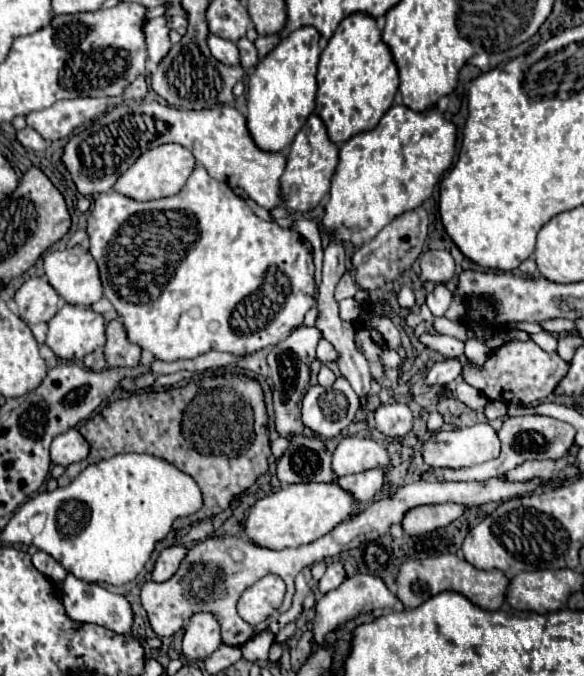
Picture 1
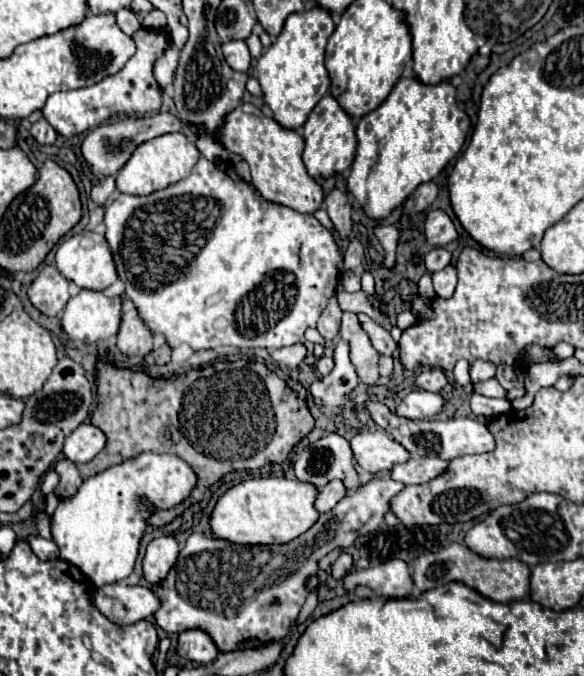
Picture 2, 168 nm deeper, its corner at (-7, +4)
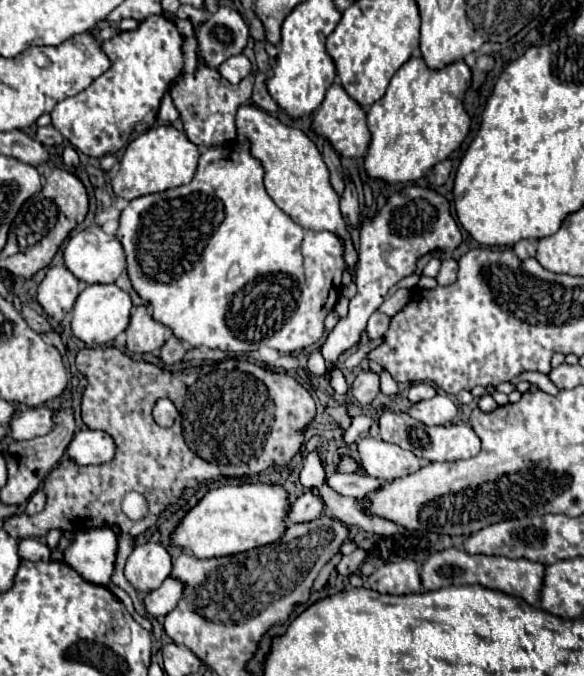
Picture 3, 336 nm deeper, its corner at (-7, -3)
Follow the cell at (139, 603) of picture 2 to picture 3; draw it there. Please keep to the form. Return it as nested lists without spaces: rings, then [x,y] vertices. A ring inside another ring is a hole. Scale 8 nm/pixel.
[[[167,577],[167,581],[163,581],[163,585],[151,593],[147,593],[147,597],[143,599],[143,605],[145,605],[145,611],[159,619],[159,617],[165,617],[171,609],[175,609],[179,597],[181,597],[181,591],[183,591],[183,585],[179,585],[179,581]]]

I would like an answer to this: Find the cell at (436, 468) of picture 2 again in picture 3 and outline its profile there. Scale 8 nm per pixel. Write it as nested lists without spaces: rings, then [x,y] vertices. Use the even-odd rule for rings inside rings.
[[[333,473],[329,475],[327,483],[343,495],[355,497],[355,499],[363,499],[365,495],[373,495],[377,493],[381,487],[385,487],[383,479],[377,477],[369,477],[365,473]]]

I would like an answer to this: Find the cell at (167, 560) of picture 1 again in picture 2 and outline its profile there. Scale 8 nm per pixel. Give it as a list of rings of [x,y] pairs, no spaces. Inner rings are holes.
[[[159,536],[147,544],[143,558],[143,576],[149,584],[159,584],[175,564],[179,544],[173,536]]]

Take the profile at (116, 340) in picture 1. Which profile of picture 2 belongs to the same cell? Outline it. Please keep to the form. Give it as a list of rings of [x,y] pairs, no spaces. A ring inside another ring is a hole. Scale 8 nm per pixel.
[[[137,308],[123,314],[117,346],[129,358],[143,358],[153,350],[153,332],[139,318]]]

